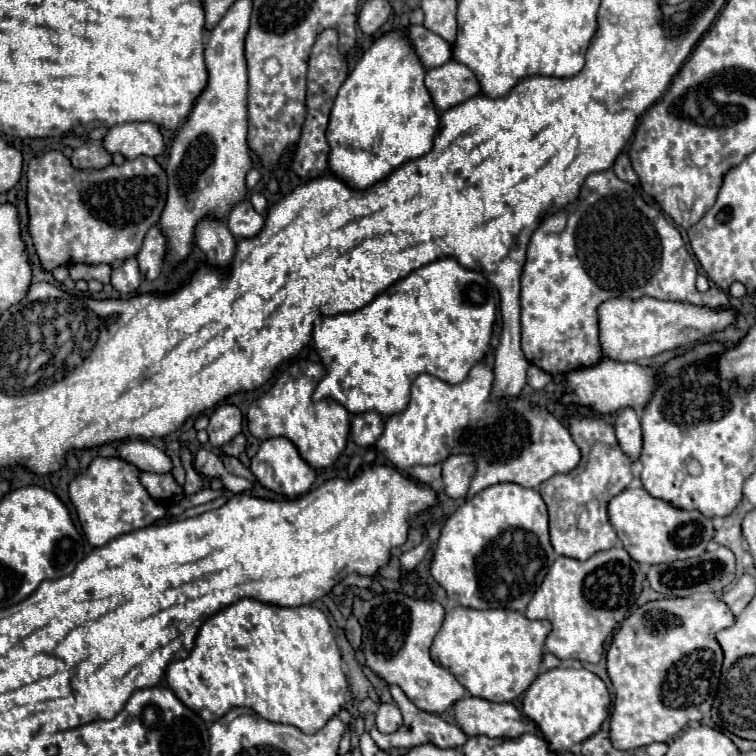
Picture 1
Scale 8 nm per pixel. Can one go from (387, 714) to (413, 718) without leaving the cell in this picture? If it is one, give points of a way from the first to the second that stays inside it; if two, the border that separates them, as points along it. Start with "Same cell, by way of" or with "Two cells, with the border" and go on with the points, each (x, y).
Two cells, with the border (375, 726), (378, 728), (378, 731), (385, 734), (394, 733), (394, 731), (397, 731), (402, 726), (402, 712), (397, 704), (394, 703)

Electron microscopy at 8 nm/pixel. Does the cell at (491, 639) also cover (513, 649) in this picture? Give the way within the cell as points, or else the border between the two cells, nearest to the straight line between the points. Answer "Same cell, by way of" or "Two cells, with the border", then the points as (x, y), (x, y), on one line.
Same cell, by way of (501, 644), (512, 648)

